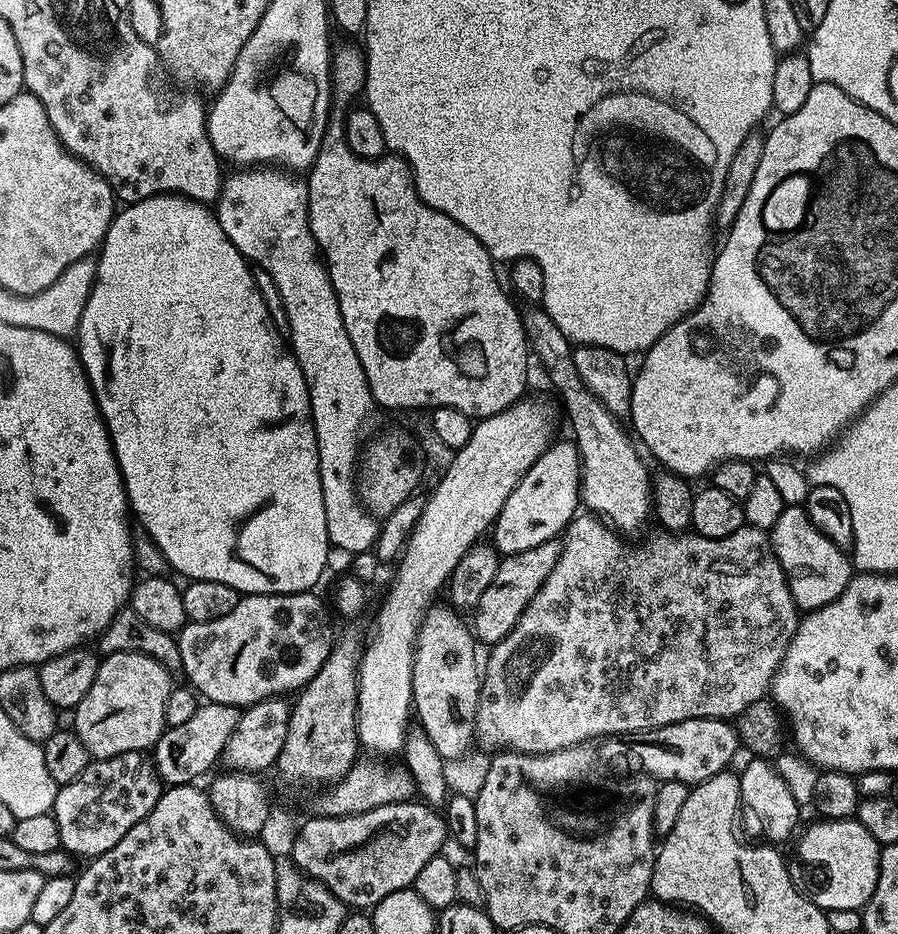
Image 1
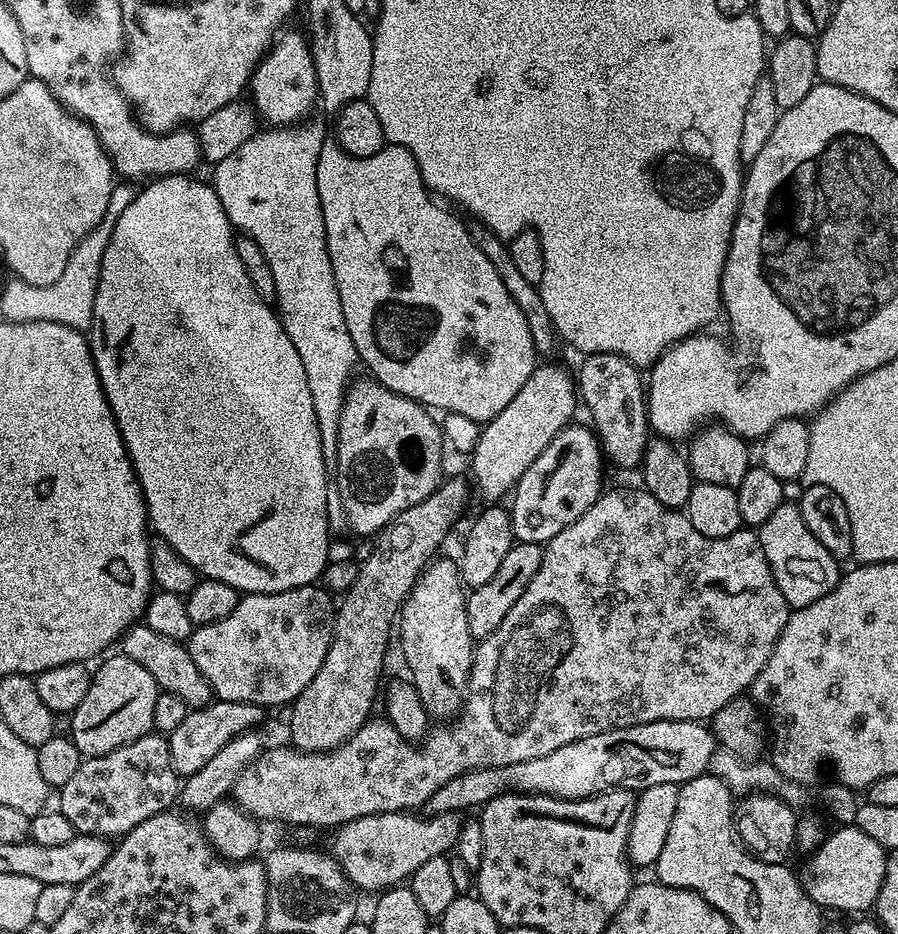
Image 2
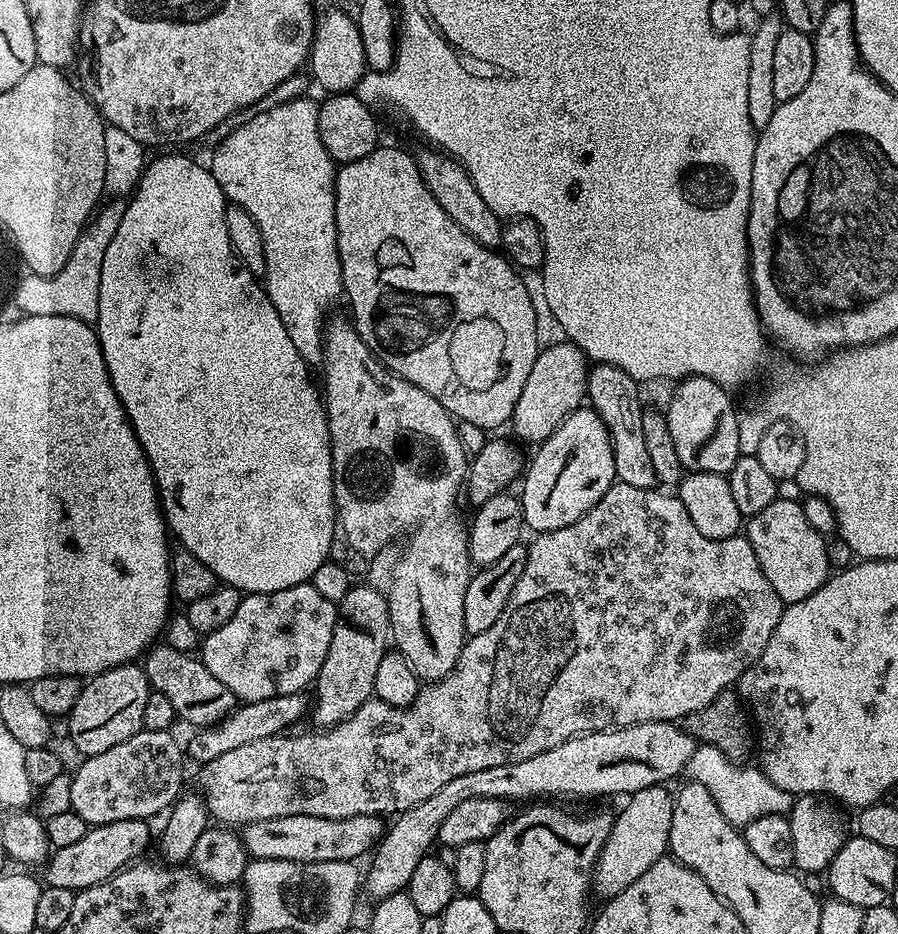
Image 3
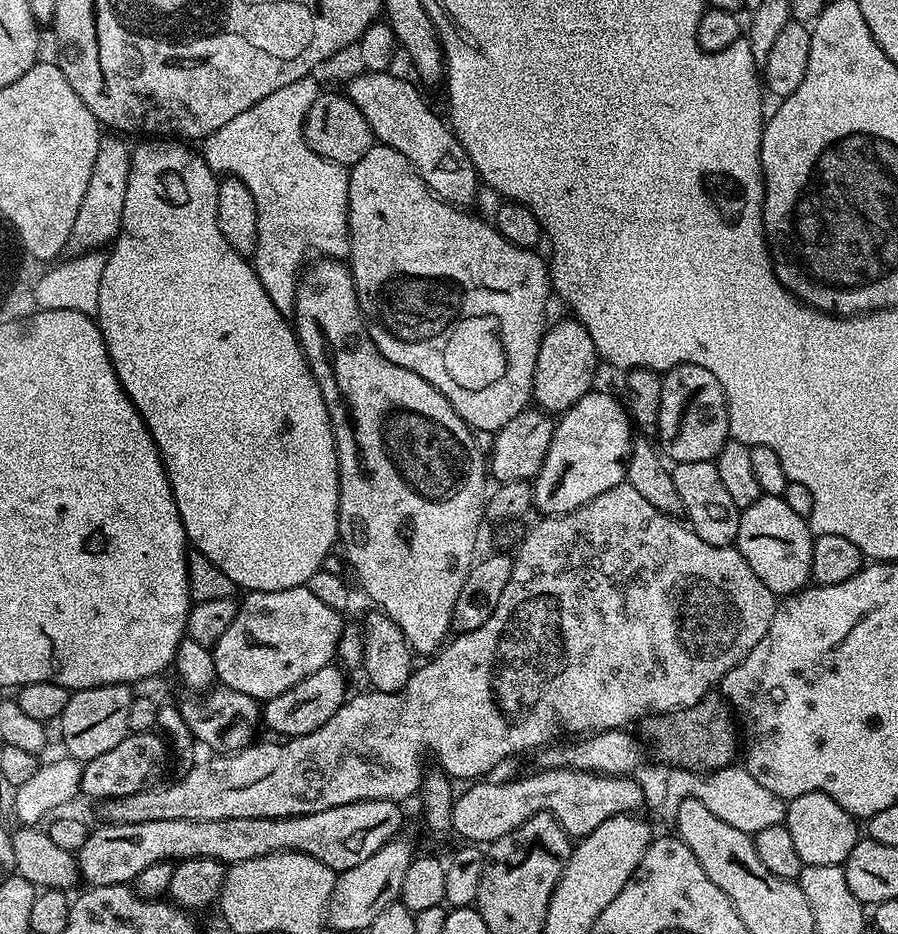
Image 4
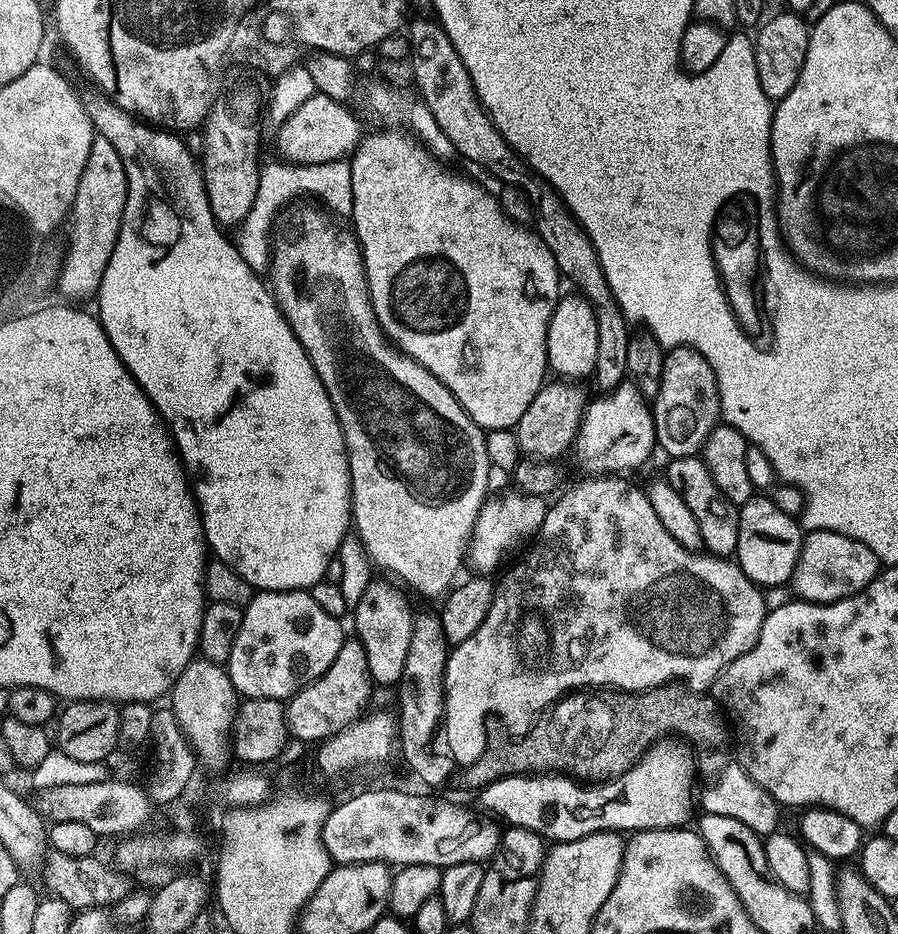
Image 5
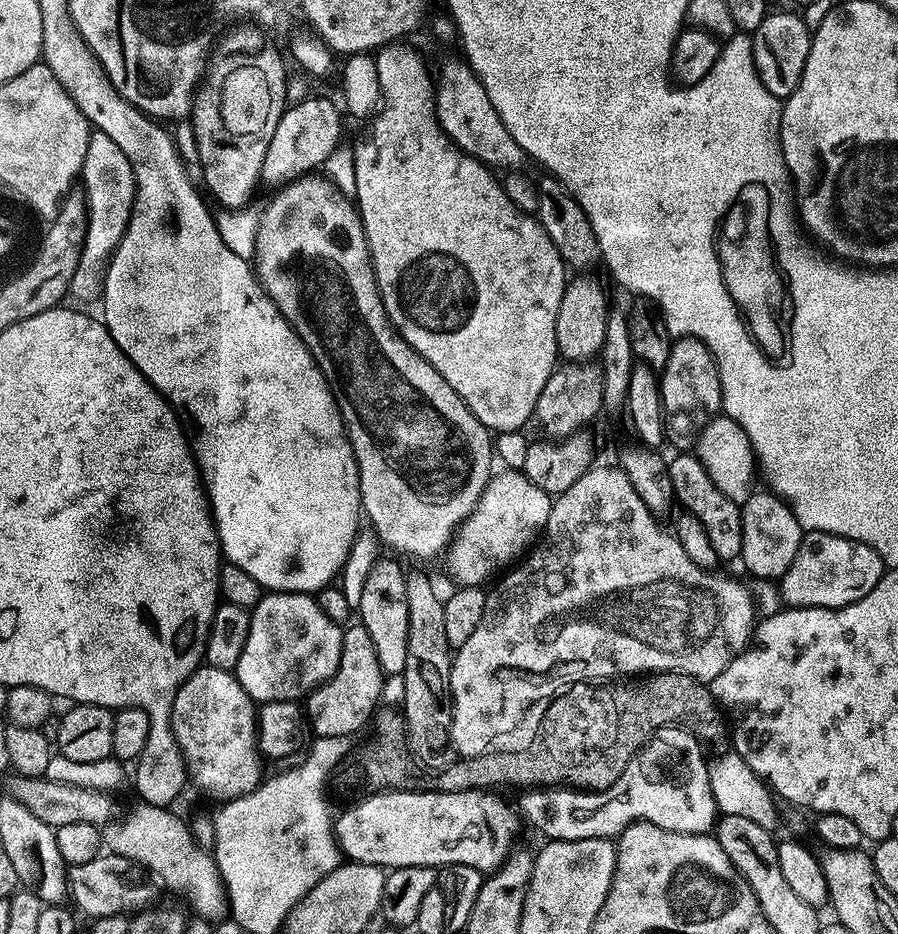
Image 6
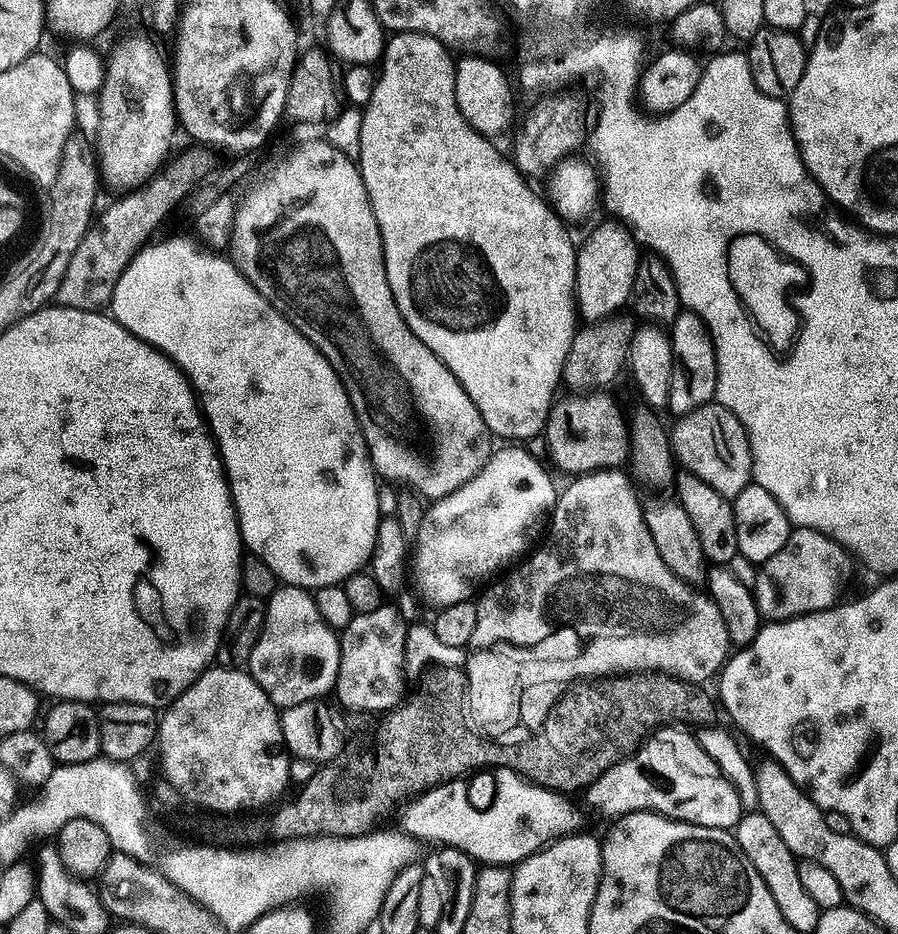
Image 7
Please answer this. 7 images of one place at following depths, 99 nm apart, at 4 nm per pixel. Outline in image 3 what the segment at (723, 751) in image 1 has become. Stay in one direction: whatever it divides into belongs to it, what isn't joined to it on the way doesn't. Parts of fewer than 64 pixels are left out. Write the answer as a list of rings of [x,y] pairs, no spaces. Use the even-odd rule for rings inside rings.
[[[667,720],[642,722],[625,728],[608,728],[605,732],[587,732],[575,736],[562,742],[562,746],[542,750],[542,754],[534,754],[534,758],[526,758],[523,762],[510,762],[506,766],[490,766],[490,770],[473,770],[470,774],[458,774],[458,778],[450,778],[450,782],[446,782],[446,786],[442,786],[438,794],[430,794],[430,798],[418,802],[418,806],[410,806],[410,810],[399,813],[391,821],[393,824],[390,824],[378,841],[368,872],[366,868],[366,892],[373,896],[373,901],[379,902],[390,894],[405,891],[411,876],[414,875],[414,866],[418,866],[422,857],[429,855],[431,848],[428,847],[437,843],[442,822],[446,822],[446,814],[451,814],[459,804],[470,798],[532,802],[537,798],[552,798],[548,796],[616,796],[619,792],[631,794],[655,784],[667,785],[667,780],[674,779],[676,775],[679,777],[686,762],[690,762],[697,743],[698,741],[683,730],[679,723]]]

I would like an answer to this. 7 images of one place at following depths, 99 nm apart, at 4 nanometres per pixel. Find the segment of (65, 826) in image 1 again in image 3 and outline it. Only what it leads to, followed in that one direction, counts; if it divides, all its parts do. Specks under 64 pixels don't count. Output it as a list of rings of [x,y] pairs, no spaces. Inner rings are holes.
[[[146,731],[131,735],[122,743],[112,746],[102,754],[85,757],[75,774],[71,775],[69,807],[79,814],[89,826],[108,825],[110,822],[153,819],[152,816],[167,811],[181,795],[184,786],[184,750],[171,731]]]

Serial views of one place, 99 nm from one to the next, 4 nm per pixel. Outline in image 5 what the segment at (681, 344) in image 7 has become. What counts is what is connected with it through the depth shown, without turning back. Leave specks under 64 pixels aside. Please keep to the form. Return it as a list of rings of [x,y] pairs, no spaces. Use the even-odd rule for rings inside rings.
[[[674,348],[665,355],[662,366],[662,386],[658,386],[656,399],[651,401],[652,417],[656,427],[656,442],[659,451],[665,452],[665,457],[695,456],[704,447],[704,443],[710,434],[721,423],[720,387],[716,381],[714,370],[702,354],[698,354],[692,348]]]

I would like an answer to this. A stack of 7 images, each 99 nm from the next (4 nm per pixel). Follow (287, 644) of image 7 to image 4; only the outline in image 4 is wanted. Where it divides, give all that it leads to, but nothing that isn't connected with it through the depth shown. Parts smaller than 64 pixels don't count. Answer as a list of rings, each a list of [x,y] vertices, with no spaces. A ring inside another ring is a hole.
[[[307,586],[273,592],[248,592],[245,597],[244,601],[239,601],[234,622],[230,622],[226,634],[218,638],[216,647],[212,649],[216,679],[223,687],[250,694],[250,698],[263,702],[290,690],[290,686],[302,682],[302,678],[310,678],[314,670],[322,670],[322,666],[333,663],[342,631],[341,613],[330,610],[330,606],[314,598]]]

